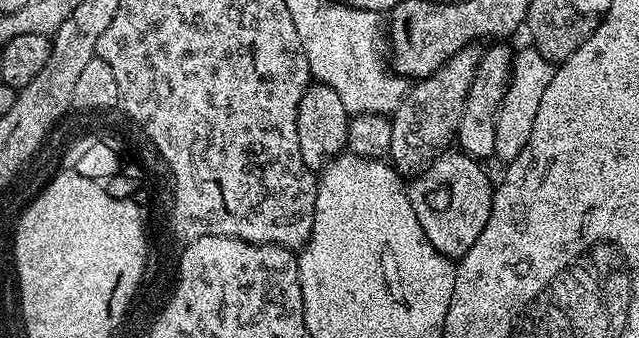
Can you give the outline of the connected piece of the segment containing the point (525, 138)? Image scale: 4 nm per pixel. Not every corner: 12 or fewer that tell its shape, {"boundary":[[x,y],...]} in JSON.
{"boundary":[[532,46],[513,58],[495,122],[495,156],[531,142],[555,64]]}

